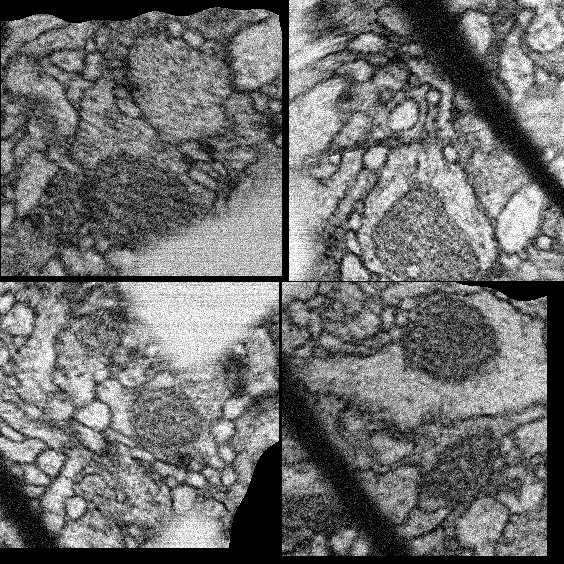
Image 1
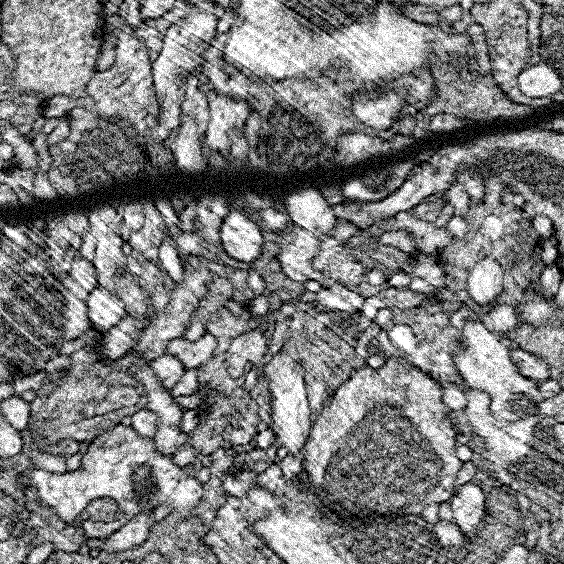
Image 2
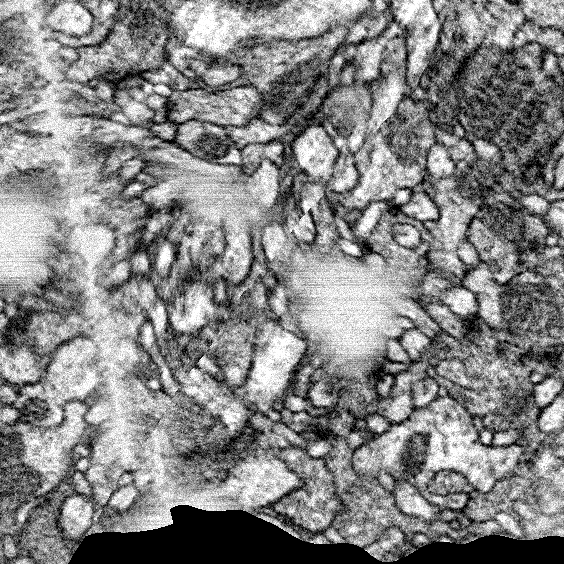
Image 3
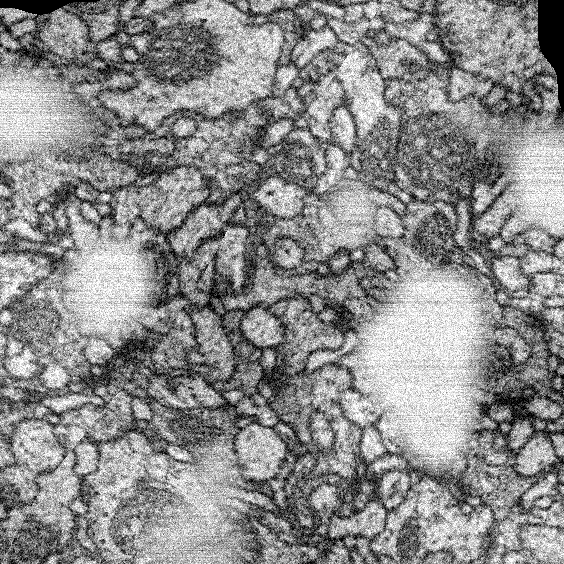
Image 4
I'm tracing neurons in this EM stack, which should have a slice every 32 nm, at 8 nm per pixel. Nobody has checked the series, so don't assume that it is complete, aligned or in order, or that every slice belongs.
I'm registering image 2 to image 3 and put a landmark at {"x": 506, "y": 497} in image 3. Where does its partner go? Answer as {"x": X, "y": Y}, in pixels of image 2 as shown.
{"x": 44, "y": 524}

